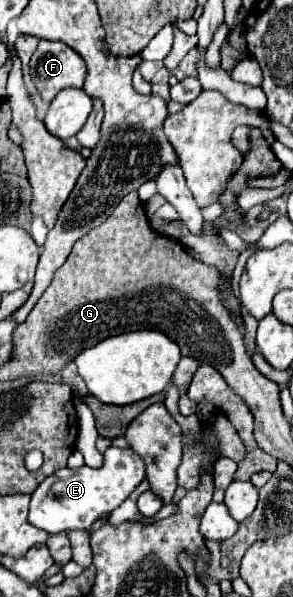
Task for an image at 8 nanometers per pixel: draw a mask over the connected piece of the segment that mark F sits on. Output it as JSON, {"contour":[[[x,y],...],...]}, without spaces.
{"contour":[[[41,40],[31,56],[31,78],[45,102],[63,88],[81,88],[85,82],[83,58],[61,42]]]}

